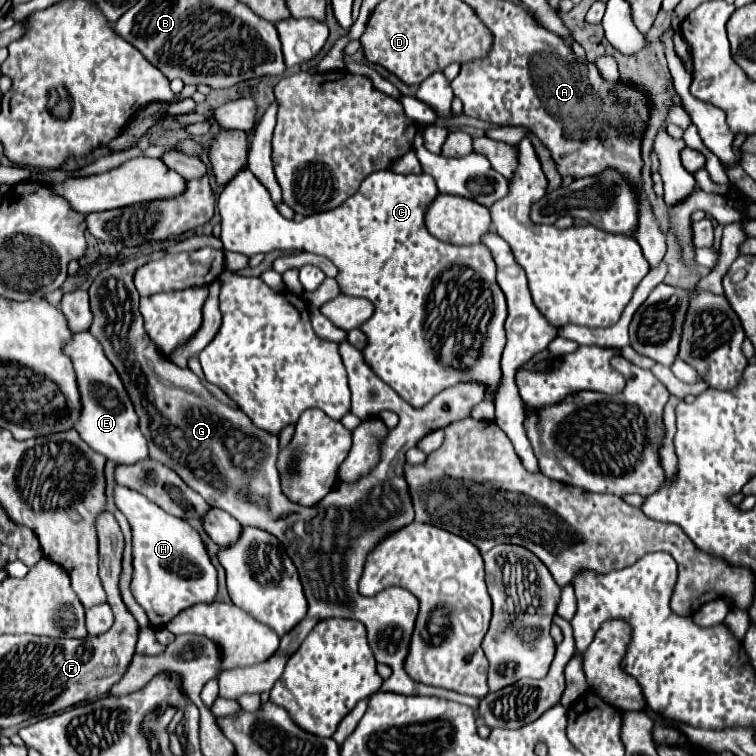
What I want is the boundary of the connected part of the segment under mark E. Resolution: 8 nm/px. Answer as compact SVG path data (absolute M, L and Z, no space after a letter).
M80 332L74 334L74 338L64 346L64 352L74 362L74 370L82 394L82 414L76 424L76 430L82 436L82 440L116 464L136 464L140 460L150 458L148 442L140 432L138 416L132 406L132 400L116 368L112 368L112 362L104 356L102 344L90 332Z

